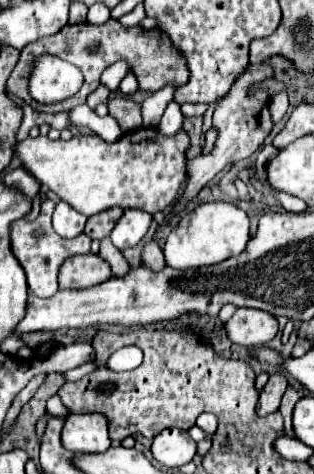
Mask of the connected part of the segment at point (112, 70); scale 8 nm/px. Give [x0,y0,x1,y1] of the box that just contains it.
[101,60,129,91]

